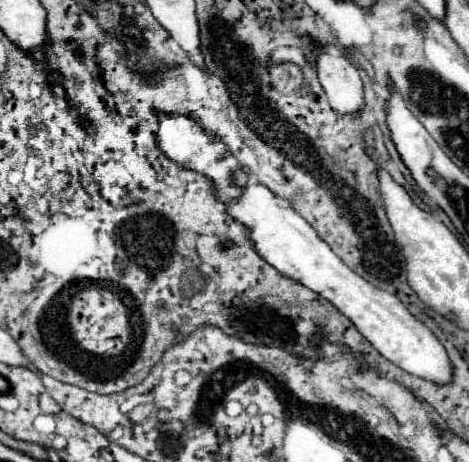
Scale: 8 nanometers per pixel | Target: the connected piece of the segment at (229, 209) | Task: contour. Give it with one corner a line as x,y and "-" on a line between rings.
156,111
158,115
158,131
156,143
158,149
174,161
178,167
196,171
204,175
212,183
212,191
220,203
226,205
226,213
242,223
248,231
250,241
254,243
256,253
272,265
282,277
292,279
322,299
330,301
342,315
346,315
354,327
362,333
362,337
388,361
402,367
406,373
434,381
444,385
452,379
452,365
448,361
446,349
436,339
436,335
420,323
410,311
388,291
382,291
370,285
366,279
356,275
342,259
330,249
326,241
310,227
310,223
288,203
280,203
278,195
274,195
262,183
246,183
236,185
234,173
242,169
242,163
226,149
226,143
220,141
214,133
208,133
194,117
180,113

